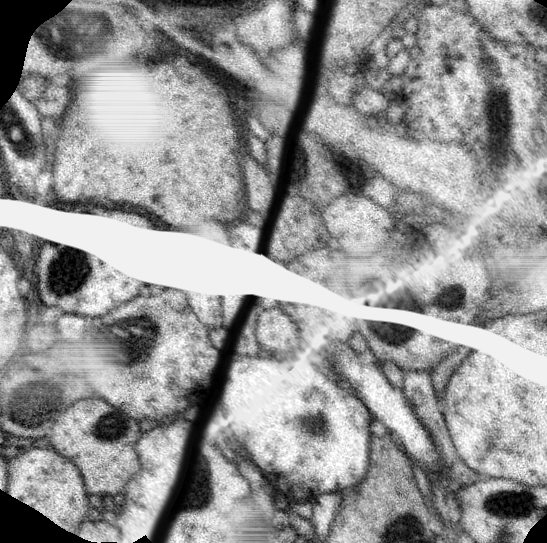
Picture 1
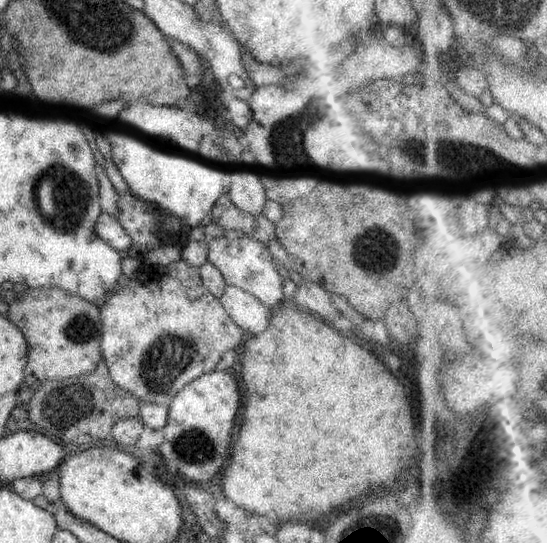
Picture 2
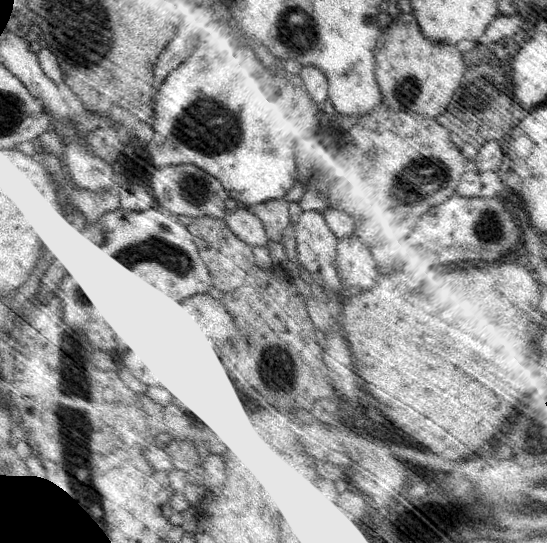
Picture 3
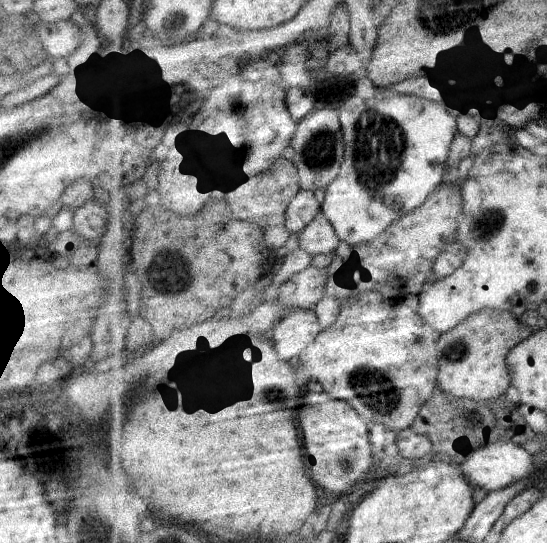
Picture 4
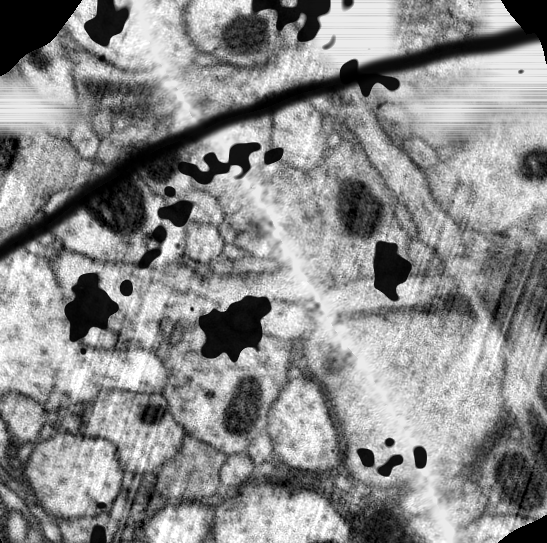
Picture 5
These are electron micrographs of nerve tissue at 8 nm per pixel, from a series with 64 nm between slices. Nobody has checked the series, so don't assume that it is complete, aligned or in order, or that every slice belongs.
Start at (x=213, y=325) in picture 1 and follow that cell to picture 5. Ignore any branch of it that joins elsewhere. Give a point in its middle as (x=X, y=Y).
(x=281, y=321)

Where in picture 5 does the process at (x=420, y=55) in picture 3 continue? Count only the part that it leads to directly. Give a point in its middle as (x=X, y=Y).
(x=140, y=429)

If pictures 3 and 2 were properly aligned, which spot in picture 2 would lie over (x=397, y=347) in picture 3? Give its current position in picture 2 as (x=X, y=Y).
(x=318, y=368)

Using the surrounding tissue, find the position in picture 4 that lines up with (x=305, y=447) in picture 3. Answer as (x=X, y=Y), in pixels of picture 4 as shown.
(x=100, y=327)

